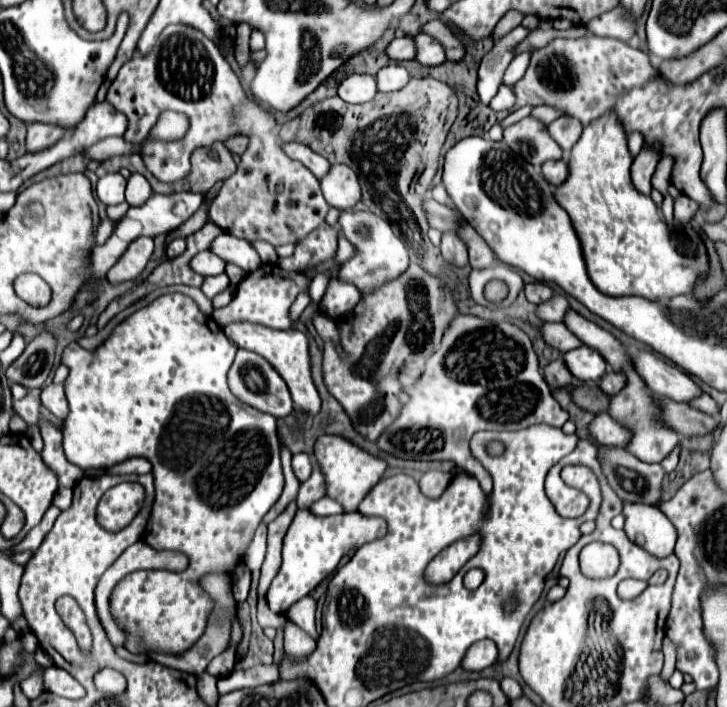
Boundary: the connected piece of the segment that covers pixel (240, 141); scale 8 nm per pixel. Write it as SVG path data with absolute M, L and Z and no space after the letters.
M234 137L234 139L228 139L228 141L226 141L226 147L228 147L232 153L242 155L242 153L248 149L248 137Z

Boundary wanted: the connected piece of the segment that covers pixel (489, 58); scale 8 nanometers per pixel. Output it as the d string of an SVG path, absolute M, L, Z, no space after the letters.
M516 27L508 33L508 37L502 37L500 41L494 43L492 51L482 59L480 63L480 69L478 69L478 85L476 85L476 91L480 95L480 103L482 105L488 105L490 99L496 95L500 83L502 83L502 75L508 67L508 63L512 61L512 53L510 49L520 43L526 35L530 33L528 27Z

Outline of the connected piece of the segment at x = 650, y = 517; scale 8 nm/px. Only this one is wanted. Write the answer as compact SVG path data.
M626 503L622 513L626 517L624 531L630 541L656 557L668 557L674 551L676 529L658 507Z

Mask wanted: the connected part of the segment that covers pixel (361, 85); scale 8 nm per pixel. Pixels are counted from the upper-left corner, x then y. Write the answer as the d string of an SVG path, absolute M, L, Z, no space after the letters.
M350 75L338 87L338 97L346 103L368 103L378 93L372 75Z

